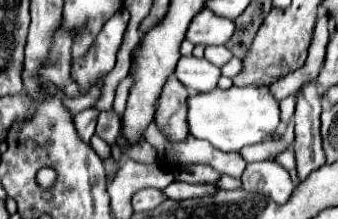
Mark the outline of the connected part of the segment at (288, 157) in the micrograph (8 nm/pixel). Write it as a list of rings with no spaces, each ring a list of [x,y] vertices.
[[[292,146],[279,153],[275,157],[275,160],[288,170],[295,187],[297,187],[300,184],[300,180],[297,176],[296,161]]]

